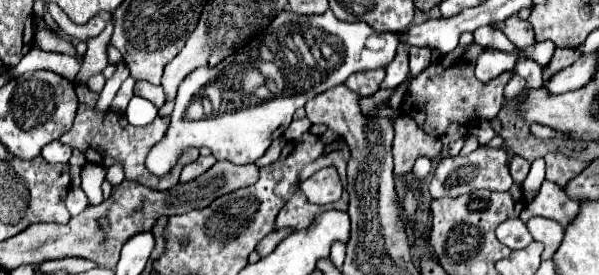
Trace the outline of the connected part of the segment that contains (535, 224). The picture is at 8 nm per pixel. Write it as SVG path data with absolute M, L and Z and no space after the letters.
M533 217L533 219L529 219L527 229L535 241L541 241L545 245L541 257L551 259L555 249L559 249L559 241L563 241L563 227L553 219Z

